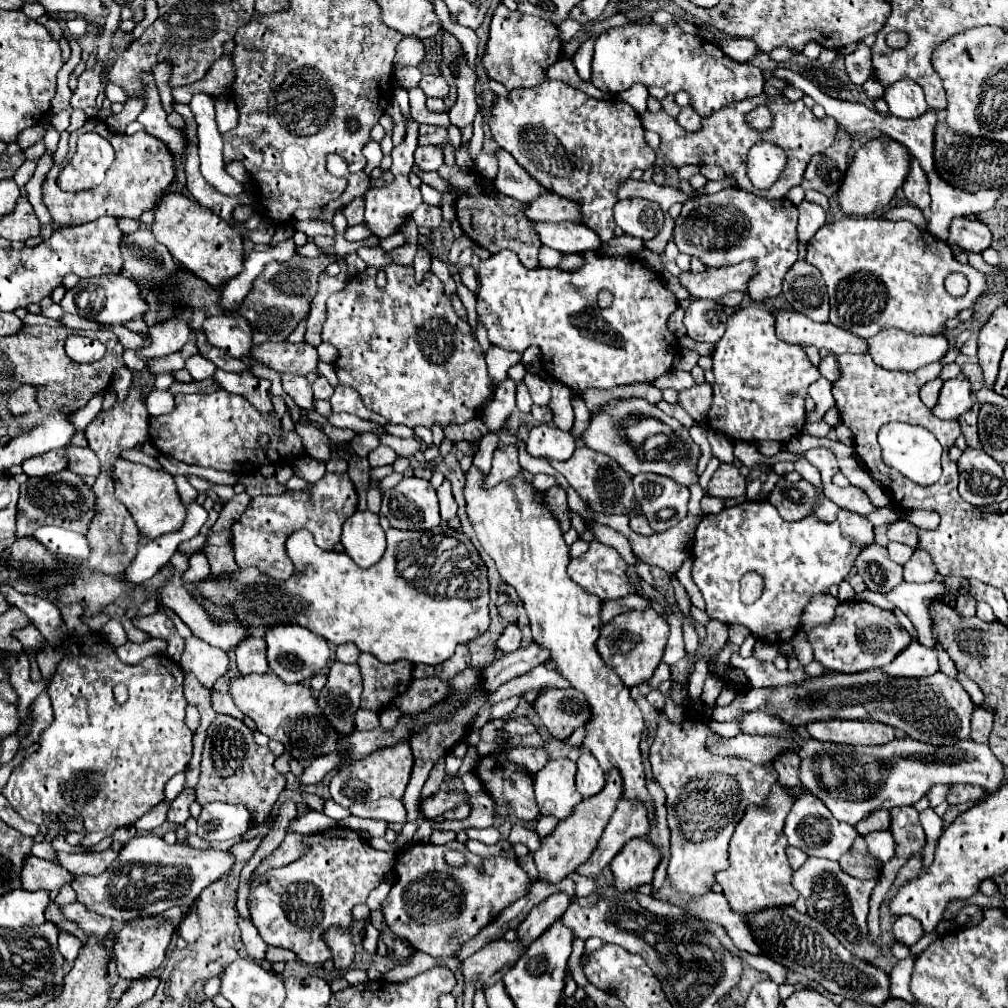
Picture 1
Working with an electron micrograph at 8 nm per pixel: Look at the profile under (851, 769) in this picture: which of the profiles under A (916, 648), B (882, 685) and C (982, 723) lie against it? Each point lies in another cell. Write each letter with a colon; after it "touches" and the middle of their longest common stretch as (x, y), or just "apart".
A: apart
B: touches (935, 744)
C: touches (978, 742)

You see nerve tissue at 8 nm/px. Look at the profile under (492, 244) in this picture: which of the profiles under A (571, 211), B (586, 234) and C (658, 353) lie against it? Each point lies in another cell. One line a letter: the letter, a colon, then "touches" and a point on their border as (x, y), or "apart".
A: touches (526, 215)
B: touches (537, 233)
C: touches (518, 257)

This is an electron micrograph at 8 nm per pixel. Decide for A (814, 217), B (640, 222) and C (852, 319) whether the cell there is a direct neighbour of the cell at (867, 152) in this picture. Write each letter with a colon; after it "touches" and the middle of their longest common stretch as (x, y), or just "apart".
A: apart
B: apart
C: touches (860, 216)

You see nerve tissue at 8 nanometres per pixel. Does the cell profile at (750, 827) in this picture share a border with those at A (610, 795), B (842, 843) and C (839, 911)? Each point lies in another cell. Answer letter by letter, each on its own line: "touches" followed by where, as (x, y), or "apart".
A: apart
B: touches (784, 823)
C: touches (792, 885)

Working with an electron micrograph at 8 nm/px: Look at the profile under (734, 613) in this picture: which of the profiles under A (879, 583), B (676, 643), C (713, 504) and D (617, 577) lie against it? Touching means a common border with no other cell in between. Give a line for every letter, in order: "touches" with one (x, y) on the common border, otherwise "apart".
A: touches (861, 550)
B: apart
C: touches (714, 513)
D: apart

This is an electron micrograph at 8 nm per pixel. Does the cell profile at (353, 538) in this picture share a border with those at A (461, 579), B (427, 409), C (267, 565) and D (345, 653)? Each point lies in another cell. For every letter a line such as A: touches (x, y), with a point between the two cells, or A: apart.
A: touches (374, 563)
B: apart
C: touches (344, 522)
D: apart

